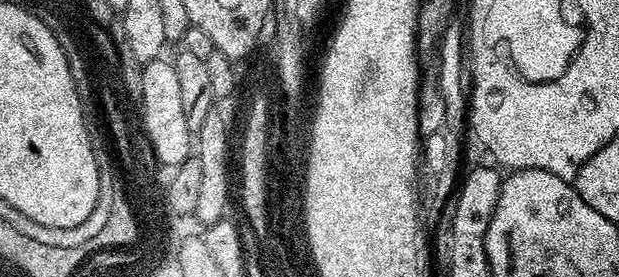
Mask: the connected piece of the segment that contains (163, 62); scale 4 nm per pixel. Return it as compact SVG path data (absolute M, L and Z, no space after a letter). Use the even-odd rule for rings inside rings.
M169 58L151 59L141 64L143 90L142 125L146 136L150 139L155 157L161 164L177 169L192 155L192 132L188 129L188 121L184 113L184 101L180 98L180 81L176 77L176 69Z

